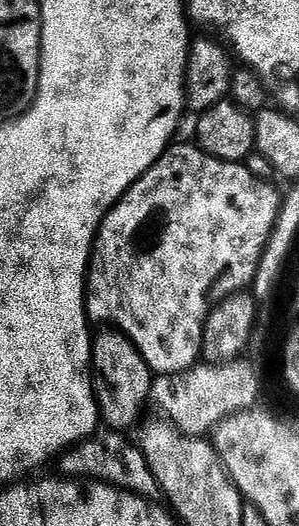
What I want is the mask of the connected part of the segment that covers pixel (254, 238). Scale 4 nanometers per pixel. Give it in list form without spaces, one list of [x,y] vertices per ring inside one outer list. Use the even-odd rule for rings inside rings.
[[[196,144],[177,145],[170,145],[165,155],[109,209],[107,216],[97,229],[97,239],[93,241],[93,255],[89,257],[89,272],[85,279],[85,312],[89,316],[90,323],[105,322],[101,324],[108,324],[127,335],[154,375],[178,374],[198,365],[201,358],[201,337],[205,331],[205,322],[209,319],[211,304],[220,302],[222,298],[230,294],[244,291],[252,283],[257,275],[257,265],[261,263],[265,245],[269,243],[269,237],[273,235],[277,213],[281,210],[282,195],[277,194],[272,181],[257,178],[240,162],[224,162],[206,154]]]

